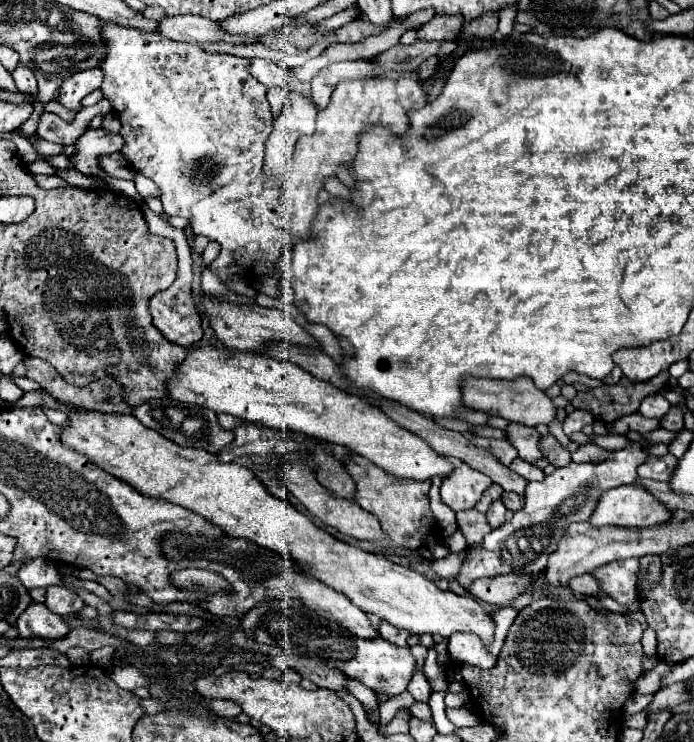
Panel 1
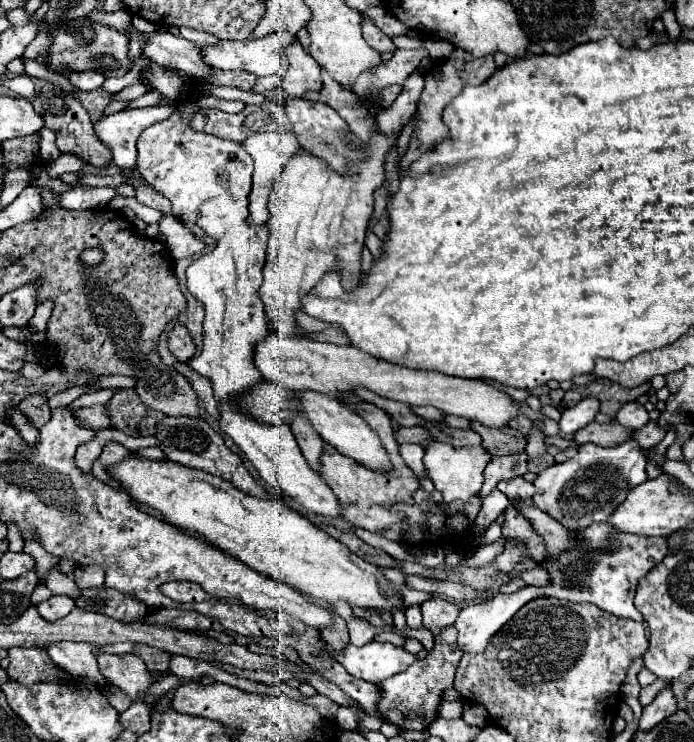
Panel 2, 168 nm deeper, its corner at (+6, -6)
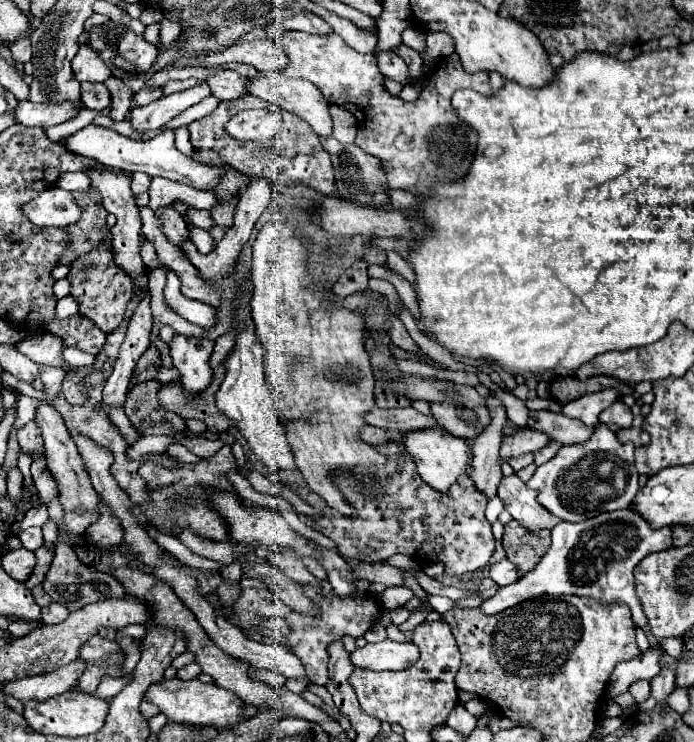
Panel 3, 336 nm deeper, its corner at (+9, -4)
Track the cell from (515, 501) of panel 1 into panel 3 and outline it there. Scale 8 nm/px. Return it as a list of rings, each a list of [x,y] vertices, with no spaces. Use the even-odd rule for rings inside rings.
[[[512,520],[504,526],[504,538],[502,538],[504,552],[512,564],[516,564],[520,574],[526,574],[532,570],[546,550],[550,548],[550,530],[526,530],[522,524]]]

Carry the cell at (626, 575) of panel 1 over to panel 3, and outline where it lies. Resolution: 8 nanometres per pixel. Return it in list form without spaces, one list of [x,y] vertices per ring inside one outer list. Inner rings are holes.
[[[616,510],[598,514],[582,524],[560,522],[552,528],[552,546],[540,560],[540,564],[522,576],[518,582],[508,584],[496,592],[494,598],[488,598],[480,604],[482,614],[500,614],[510,606],[516,606],[524,600],[540,596],[590,596],[602,604],[622,602],[630,608],[632,620],[636,626],[644,628],[648,624],[642,606],[634,592],[634,566],[652,552],[662,552],[672,546],[672,530],[666,526],[662,530],[652,530],[646,520],[636,516],[630,510]]]

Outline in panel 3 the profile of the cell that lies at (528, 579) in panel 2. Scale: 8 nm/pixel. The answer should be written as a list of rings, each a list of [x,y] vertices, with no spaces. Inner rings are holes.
[[[506,558],[490,566],[490,578],[492,578],[498,586],[506,586],[506,584],[512,584],[512,582],[520,580],[518,568],[514,568],[514,564],[512,564],[510,560],[506,560]]]

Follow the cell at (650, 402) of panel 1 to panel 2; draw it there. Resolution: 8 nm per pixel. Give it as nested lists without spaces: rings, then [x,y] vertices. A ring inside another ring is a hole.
[[[627,402],[627,404],[623,404],[623,406],[619,408],[615,420],[617,420],[621,426],[625,426],[625,428],[637,430],[637,428],[641,428],[641,426],[645,426],[645,424],[649,422],[649,414],[647,414],[647,410],[645,410],[641,404],[637,404],[637,402]]]

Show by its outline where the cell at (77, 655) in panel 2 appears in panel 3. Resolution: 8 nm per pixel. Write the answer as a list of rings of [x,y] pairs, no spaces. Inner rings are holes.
[[[86,666],[86,670],[82,670],[82,678],[78,680],[78,684],[84,692],[92,694],[98,688],[102,676],[104,676],[104,670],[100,670],[98,666]]]

